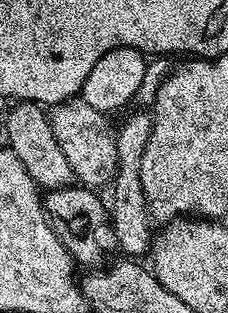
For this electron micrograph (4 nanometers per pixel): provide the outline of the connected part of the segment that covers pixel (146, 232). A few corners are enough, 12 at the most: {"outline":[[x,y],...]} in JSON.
{"outline":[[131,114],[114,131],[119,165],[109,226],[124,255],[146,255],[153,219],[139,155],[152,115]]}

